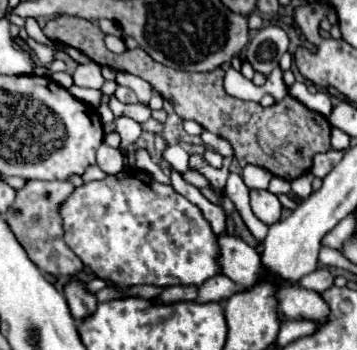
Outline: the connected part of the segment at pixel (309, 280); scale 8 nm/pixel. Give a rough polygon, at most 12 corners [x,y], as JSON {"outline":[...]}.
{"outline":[[325,267],[305,275],[299,285],[321,293],[333,285]]}

